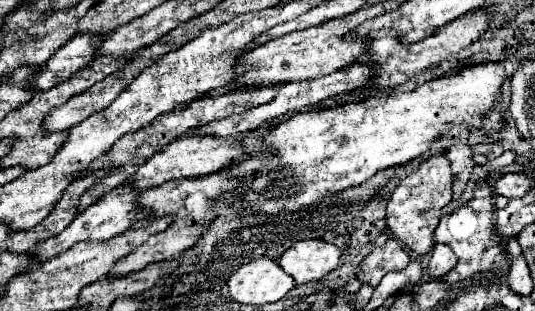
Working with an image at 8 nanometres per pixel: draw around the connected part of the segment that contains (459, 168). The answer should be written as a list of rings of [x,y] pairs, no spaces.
[[[463,143],[451,145],[451,149],[447,151],[447,159],[451,161],[451,171],[453,171],[453,179],[455,179],[455,183],[453,183],[453,201],[457,201],[465,191],[465,185],[471,177],[475,161],[473,161],[471,149]]]

